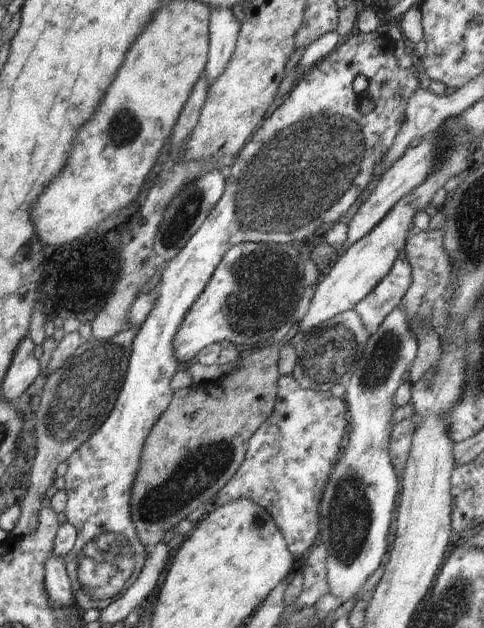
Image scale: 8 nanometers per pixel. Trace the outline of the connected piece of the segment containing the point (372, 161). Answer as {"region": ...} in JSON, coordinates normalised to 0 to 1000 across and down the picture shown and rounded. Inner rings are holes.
{"region":[[[731,48],[705,61],[696,73],[661,97],[634,107],[601,145],[566,169],[541,199],[523,210],[477,256],[477,279],[467,283],[461,312],[432,338],[411,366],[390,379],[378,398],[337,425],[322,484],[277,538],[260,600],[233,653],[200,688],[184,694],[136,732],[132,782],[140,795],[132,817],[159,850],[151,873],[128,890],[145,920],[153,959],[167,975],[186,968],[207,973],[221,968],[256,938],[279,930],[298,903],[300,868],[287,860],[271,828],[269,790],[304,693],[349,646],[362,624],[351,611],[353,602],[376,586],[355,557],[355,541],[366,524],[473,395],[490,387],[614,390],[636,384],[636,377],[651,373],[663,357],[709,350],[721,330],[750,309],[773,285],[773,264],[789,260],[826,209],[841,158],[866,140],[866,124],[855,107],[824,107],[812,88],[816,70],[818,65],[800,54],[744,53]],[[738,121],[758,124],[760,140],[754,148],[771,158],[777,169],[756,182],[742,177],[746,153],[729,145],[729,127]],[[820,146],[826,146],[824,156],[816,154]],[[163,881],[205,890],[205,906],[190,922],[190,941],[167,935],[159,922]]]}

